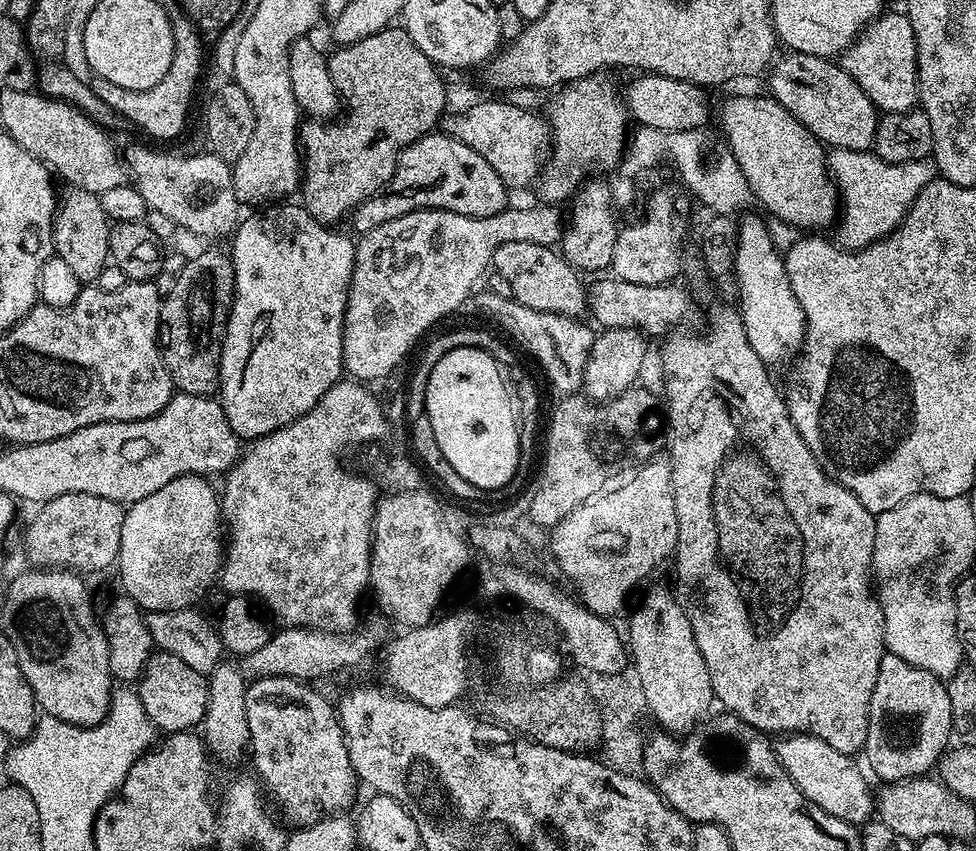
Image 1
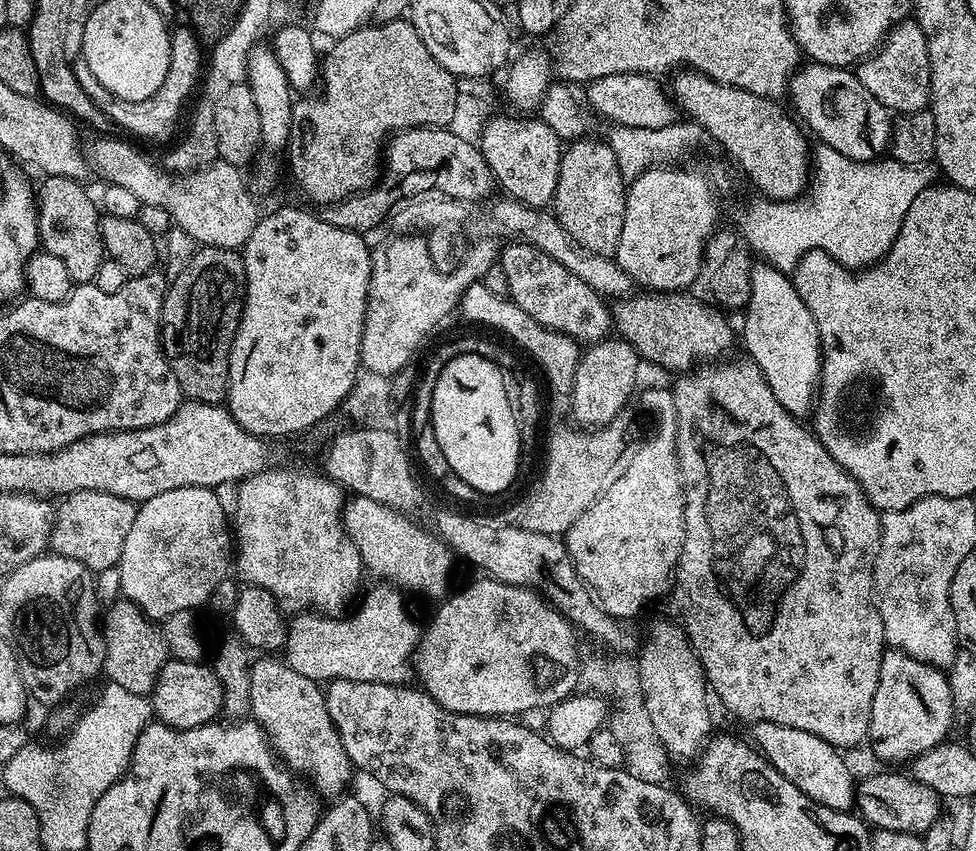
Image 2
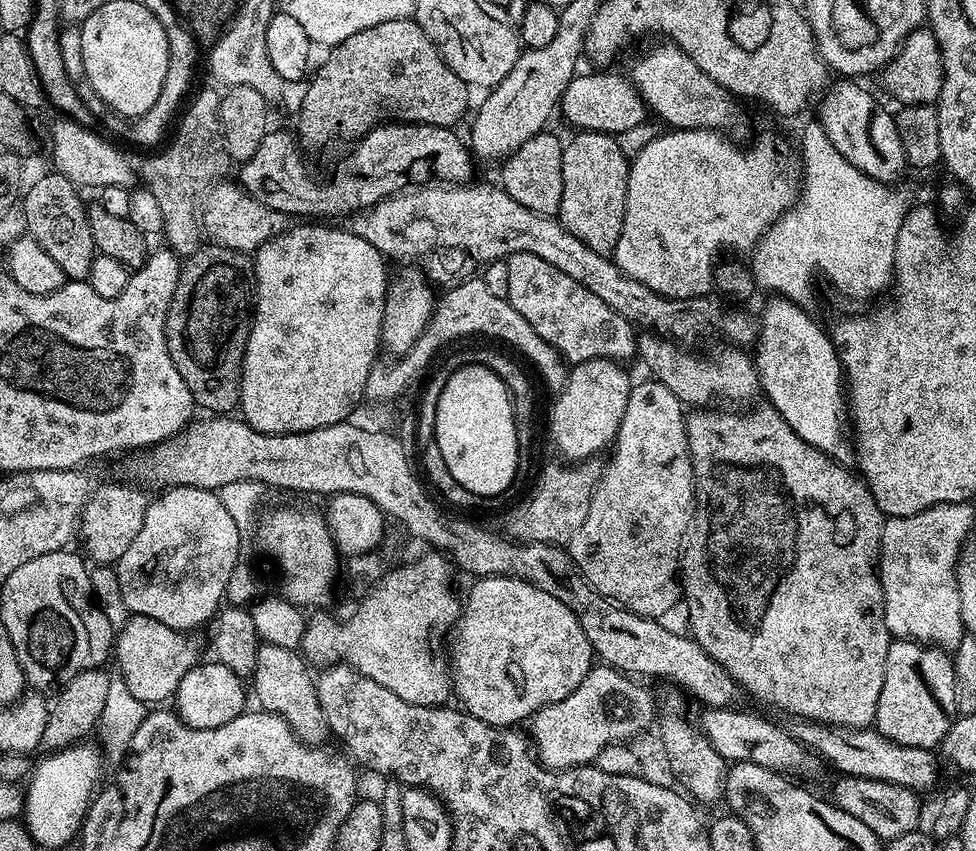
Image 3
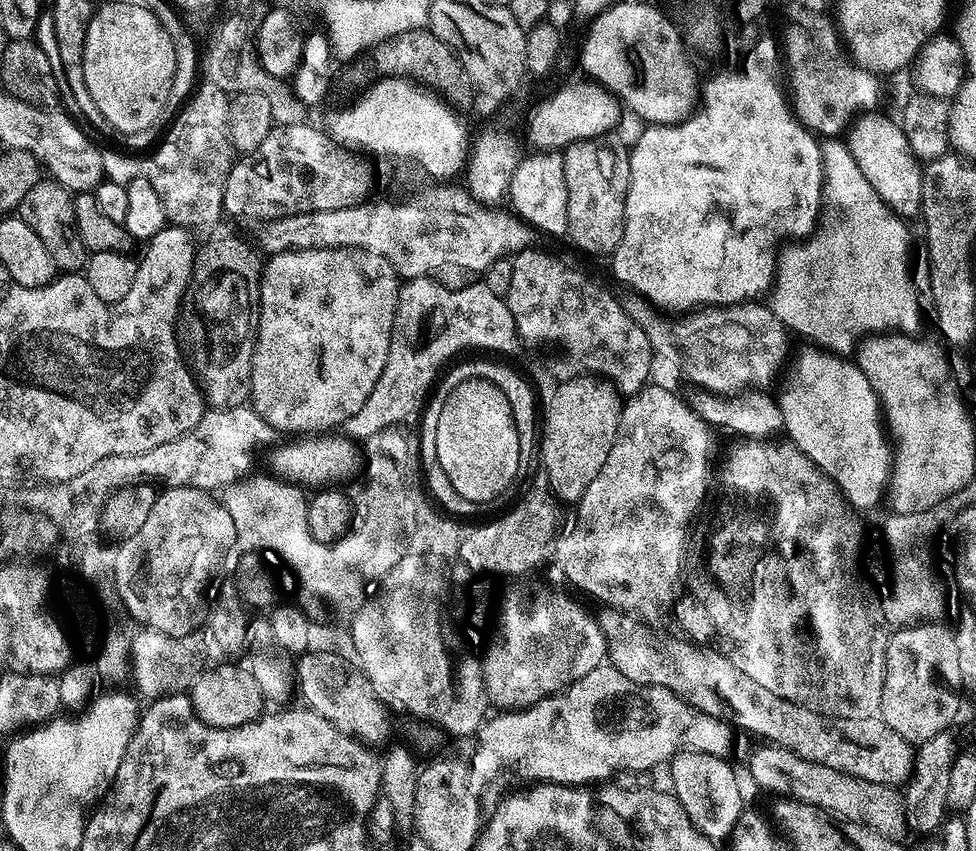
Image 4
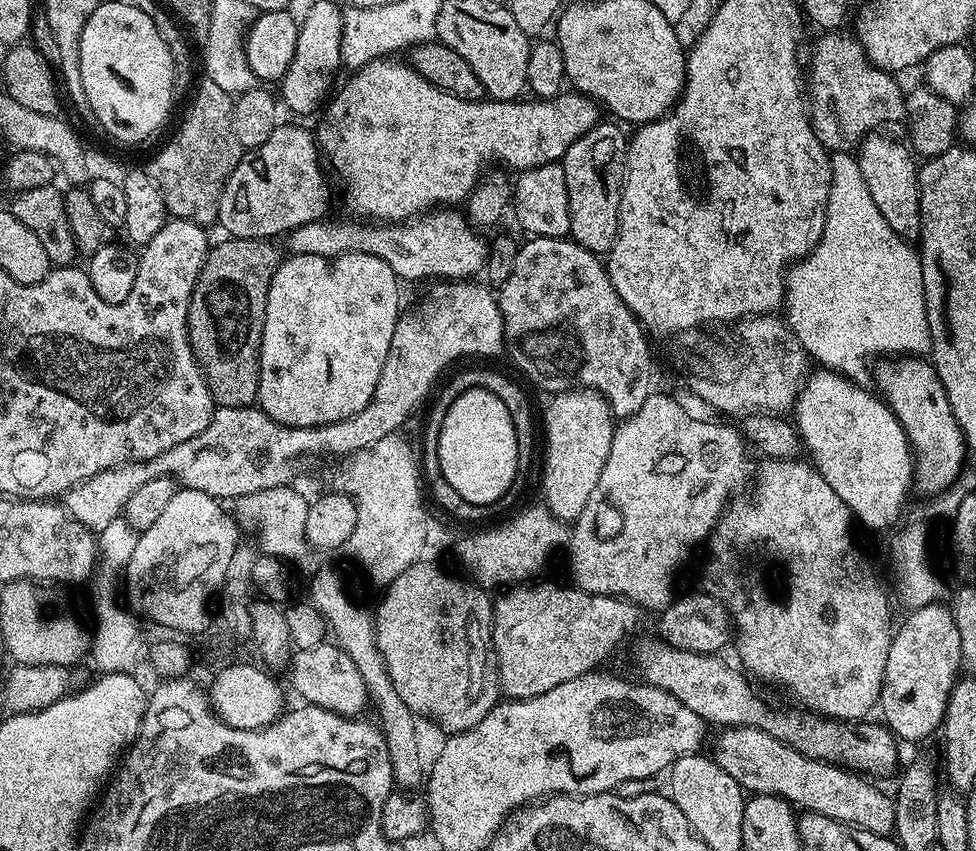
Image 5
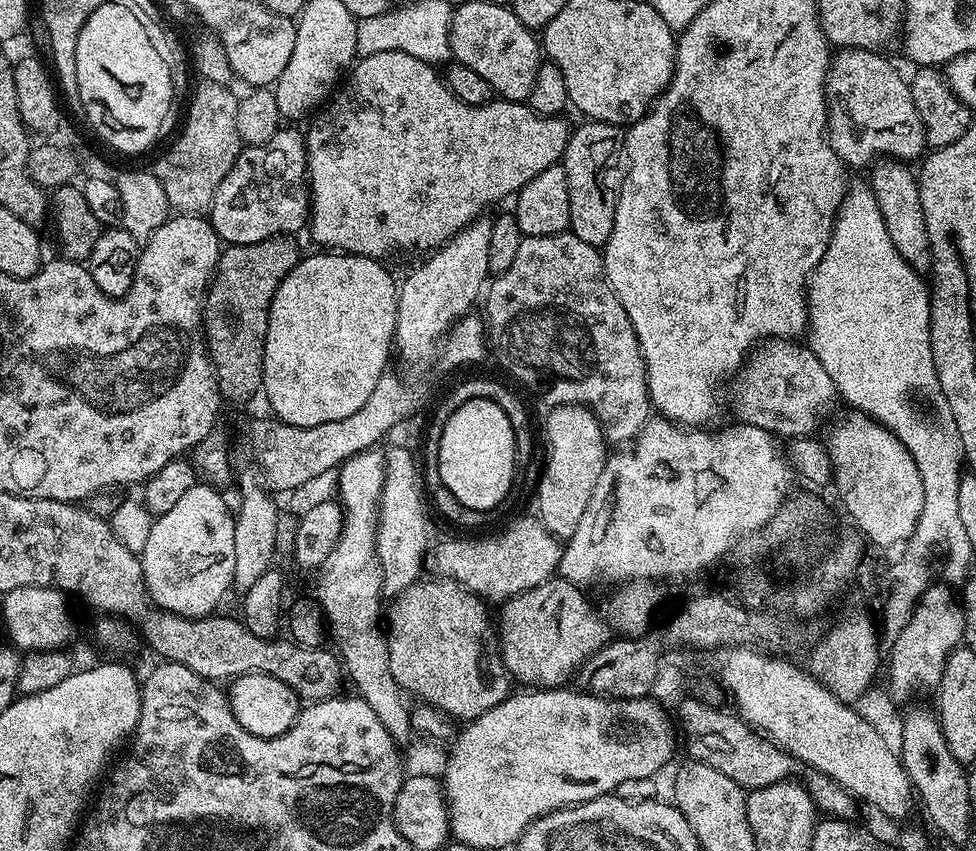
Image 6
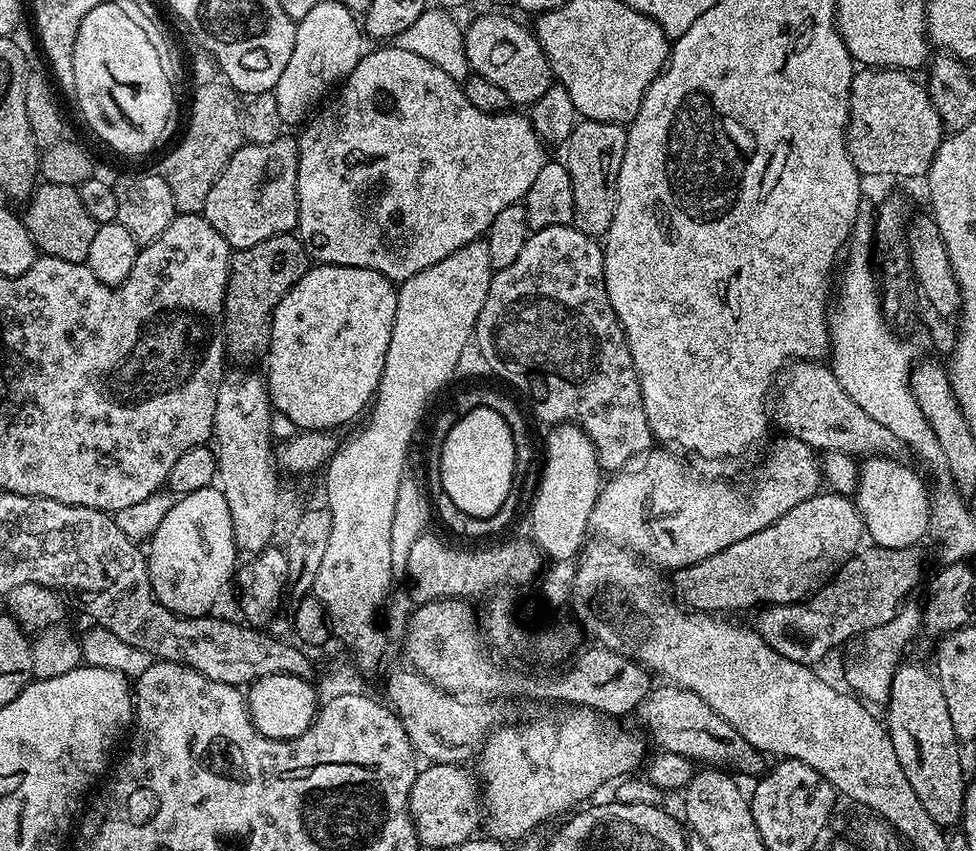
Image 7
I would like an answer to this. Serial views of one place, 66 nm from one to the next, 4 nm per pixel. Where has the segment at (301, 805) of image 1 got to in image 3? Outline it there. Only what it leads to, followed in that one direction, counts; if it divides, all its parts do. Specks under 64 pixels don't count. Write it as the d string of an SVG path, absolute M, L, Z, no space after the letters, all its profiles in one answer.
M261 643L257 650L256 665L250 677L250 684L256 687L256 700L265 712L283 716L292 732L306 744L320 746L329 739L328 723L318 702L316 682L305 657L295 648L270 646Z

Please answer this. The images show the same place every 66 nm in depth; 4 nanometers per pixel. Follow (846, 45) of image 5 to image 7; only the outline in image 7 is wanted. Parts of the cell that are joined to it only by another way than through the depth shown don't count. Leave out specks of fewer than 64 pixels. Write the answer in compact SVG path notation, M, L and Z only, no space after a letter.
M864 68L857 71L852 77L852 99L848 110L848 131L846 139L848 142L848 153L850 154L850 162L854 162L854 166L860 171L861 177L868 176L920 176L927 177L930 170L930 162L934 162L934 154L938 150L938 146L944 140L946 129L944 123L938 118L938 110L934 110L934 102L928 96L927 87L923 83L920 84L915 80L915 75L909 74L904 70L894 68Z

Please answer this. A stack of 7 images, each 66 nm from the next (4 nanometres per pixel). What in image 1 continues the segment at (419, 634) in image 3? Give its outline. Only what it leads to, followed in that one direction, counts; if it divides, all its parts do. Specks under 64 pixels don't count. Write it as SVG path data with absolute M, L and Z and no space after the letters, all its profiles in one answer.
M368 620L351 632L325 634L310 628L285 628L273 631L266 646L254 650L254 654L239 657L238 667L245 681L251 682L267 676L289 676L295 680L316 682L319 676L340 672L343 668L356 668L364 664L372 655L379 653L389 643L389 621Z

